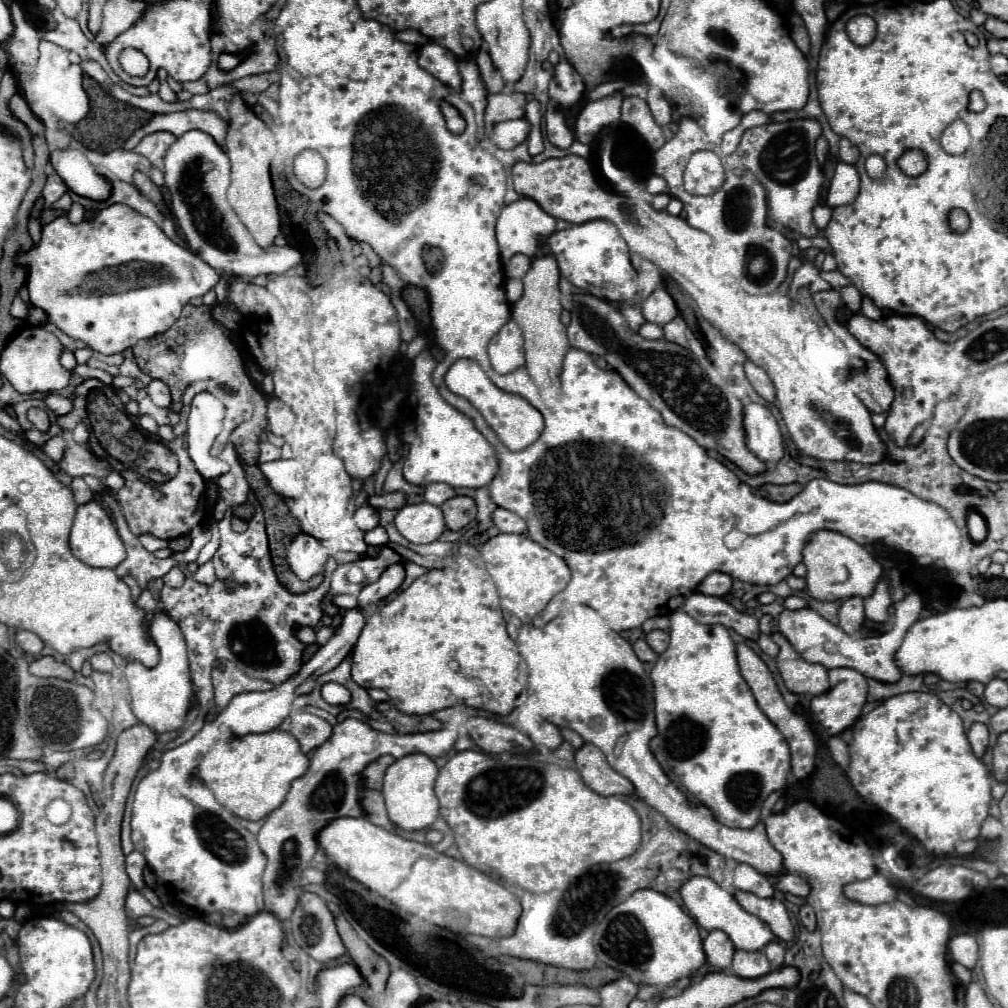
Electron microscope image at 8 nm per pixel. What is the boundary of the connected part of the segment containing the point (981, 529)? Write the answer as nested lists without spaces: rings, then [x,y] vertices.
[[[972,514],[970,520],[968,520],[968,530],[970,530],[970,536],[974,542],[982,542],[984,540],[984,534],[986,534],[986,522],[980,514]]]

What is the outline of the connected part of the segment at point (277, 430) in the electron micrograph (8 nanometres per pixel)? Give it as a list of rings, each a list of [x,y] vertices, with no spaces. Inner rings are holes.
[[[272,398],[268,402],[268,426],[276,436],[286,436],[288,432],[292,432],[296,416],[294,412],[278,398]]]

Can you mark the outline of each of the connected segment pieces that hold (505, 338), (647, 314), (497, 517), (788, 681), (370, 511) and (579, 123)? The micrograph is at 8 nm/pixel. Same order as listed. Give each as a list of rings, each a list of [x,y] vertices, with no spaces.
[[[514,320],[504,324],[500,332],[490,340],[488,356],[490,356],[492,368],[498,374],[508,374],[524,366],[522,330],[518,328],[518,324],[514,324]]]
[[[660,286],[642,302],[642,314],[648,322],[664,326],[678,316],[678,308],[666,288]]]
[[[496,508],[492,512],[492,522],[500,532],[506,532],[506,534],[524,534],[526,532],[526,522],[518,514],[504,510],[504,508]]]
[[[772,634],[772,640],[778,644],[780,652],[776,656],[778,672],[792,694],[810,694],[818,696],[830,688],[828,670],[820,664],[810,664],[798,656],[790,642],[780,634]]]
[[[360,506],[356,512],[354,512],[354,522],[356,522],[356,526],[360,528],[360,530],[364,530],[364,532],[368,532],[368,530],[372,530],[372,528],[376,528],[378,526],[378,510],[374,510],[372,506]]]
[[[614,92],[610,96],[586,102],[576,118],[576,140],[580,140],[582,144],[590,144],[602,128],[618,122],[622,98],[622,92]]]

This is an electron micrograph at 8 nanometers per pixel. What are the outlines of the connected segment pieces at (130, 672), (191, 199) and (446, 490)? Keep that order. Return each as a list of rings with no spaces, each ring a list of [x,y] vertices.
[[[156,612],[150,622],[150,638],[160,652],[160,662],[154,668],[146,668],[142,662],[128,662],[124,668],[124,676],[130,686],[132,698],[132,712],[136,714],[138,722],[150,726],[154,732],[174,732],[180,730],[184,718],[190,708],[192,700],[192,680],[188,670],[188,656],[186,656],[186,640],[182,630],[166,612]]]
[[[190,130],[176,138],[164,158],[164,178],[172,194],[174,218],[186,236],[190,250],[224,274],[254,278],[260,274],[284,274],[300,264],[296,248],[268,246],[260,248],[238,214],[230,208],[226,192],[230,186],[230,158],[224,148],[206,132]]]
[[[428,484],[424,490],[424,500],[430,504],[436,504],[436,506],[450,500],[452,496],[454,496],[454,490],[448,484]]]

